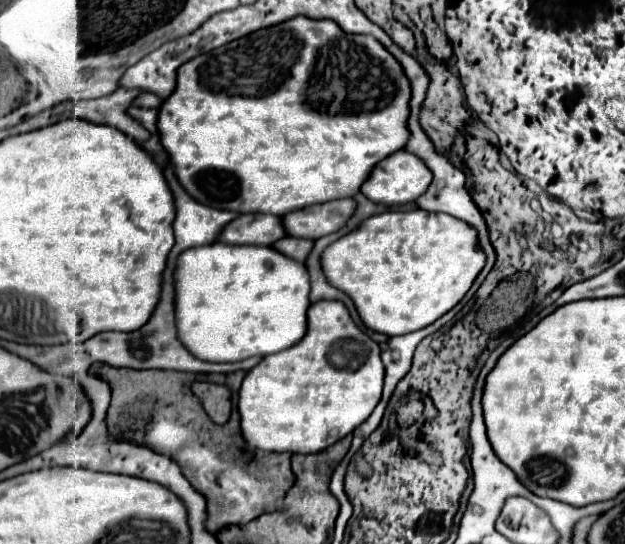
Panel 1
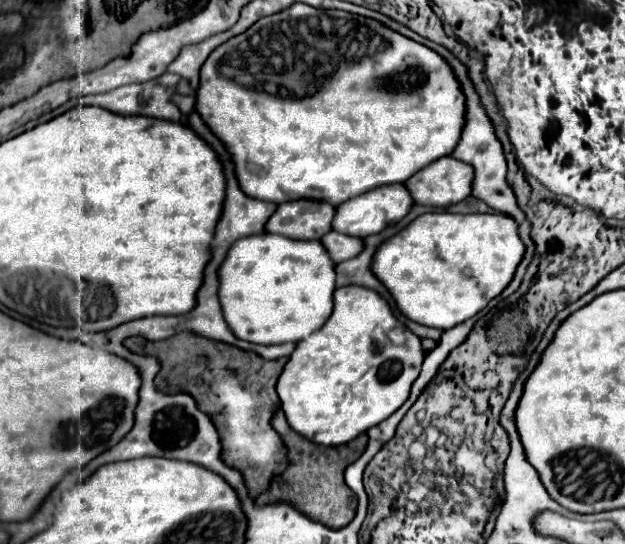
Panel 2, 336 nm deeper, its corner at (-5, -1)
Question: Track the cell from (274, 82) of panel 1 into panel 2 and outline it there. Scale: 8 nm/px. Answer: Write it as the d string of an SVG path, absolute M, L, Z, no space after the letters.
M296 3L280 13L262 17L250 29L228 39L224 45L212 51L212 55L206 59L206 63L200 69L196 111L202 117L202 121L208 125L208 129L224 143L226 151L230 153L234 163L234 173L244 195L252 199L276 203L276 205L286 201L296 201L296 199L316 199L316 201L340 205L380 185L404 183L410 175L414 175L428 163L452 153L464 125L464 95L460 91L460 85L456 83L456 77L452 75L452 71L448 71L448 65L444 63L444 59L440 59L440 55L434 55L434 51L430 51L428 47L388 29L386 25L374 19L352 15L346 11L334 11L334 9L328 9L328 11L314 9L310 5Z

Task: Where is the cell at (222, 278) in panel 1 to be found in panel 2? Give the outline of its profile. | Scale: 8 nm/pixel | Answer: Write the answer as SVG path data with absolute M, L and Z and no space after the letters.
M250 235L232 243L218 271L218 299L234 337L258 343L298 343L316 333L332 313L334 263L320 241L292 241L278 235Z

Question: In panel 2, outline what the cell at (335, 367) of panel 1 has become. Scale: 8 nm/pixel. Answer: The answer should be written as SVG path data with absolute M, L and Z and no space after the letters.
M348 285L348 287L340 287L340 289L334 291L334 311L332 311L330 319L324 323L324 327L322 327L320 331L316 331L314 335L310 335L308 339L300 341L300 343L296 345L294 353L290 355L288 363L284 365L284 369L282 369L282 373L280 373L278 381L276 381L276 393L278 393L278 399L280 399L280 407L282 407L282 411L284 411L284 415L286 415L288 425L290 425L298 435L302 435L302 437L306 437L308 441L314 441L314 443L318 443L318 445L326 445L326 447L330 447L330 445L344 445L344 443L356 439L360 433L366 433L366 431L368 431L370 427L374 427L376 423L388 419L388 417L408 399L408 391L410 391L410 387L412 387L412 383L414 383L414 379L416 379L416 375L418 375L418 371L420 371L420 363L424 361L424 351L422 351L422 345L420 345L420 339L418 339L418 337L406 339L404 345L392 343L392 341L388 339L388 333L390 333L396 325L398 325L398 321L394 319L392 309L388 307L388 303L386 303L376 291L366 289L366 287L358 287L358 285Z

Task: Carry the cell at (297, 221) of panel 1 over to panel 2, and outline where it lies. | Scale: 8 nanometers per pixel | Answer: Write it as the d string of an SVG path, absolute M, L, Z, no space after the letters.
M384 185L378 189L372 189L368 193L362 193L358 197L348 199L346 203L340 203L336 207L334 219L332 219L332 229L350 237L368 237L374 233L380 233L388 223L400 221L412 205L412 197L406 193L406 187L402 185Z

